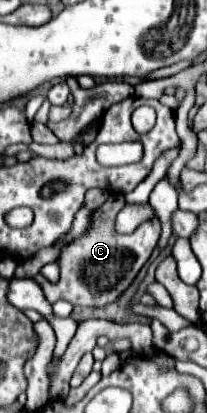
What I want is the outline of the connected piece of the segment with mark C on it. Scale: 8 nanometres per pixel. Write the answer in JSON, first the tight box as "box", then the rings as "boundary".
{"box":[40,207,160,307],"boundary":[[[98,207],[94,213],[92,229],[78,241],[70,243],[62,249],[62,255],[58,259],[60,265],[60,281],[56,285],[48,283],[44,277],[40,277],[40,287],[48,299],[48,303],[54,303],[58,299],[66,299],[72,305],[80,307],[102,307],[108,303],[114,303],[122,291],[128,289],[128,285],[134,281],[142,265],[148,261],[150,253],[154,251],[160,235],[160,221],[158,217],[152,217],[150,221],[142,223],[134,233],[130,235],[116,235],[114,233],[114,207]]]}

